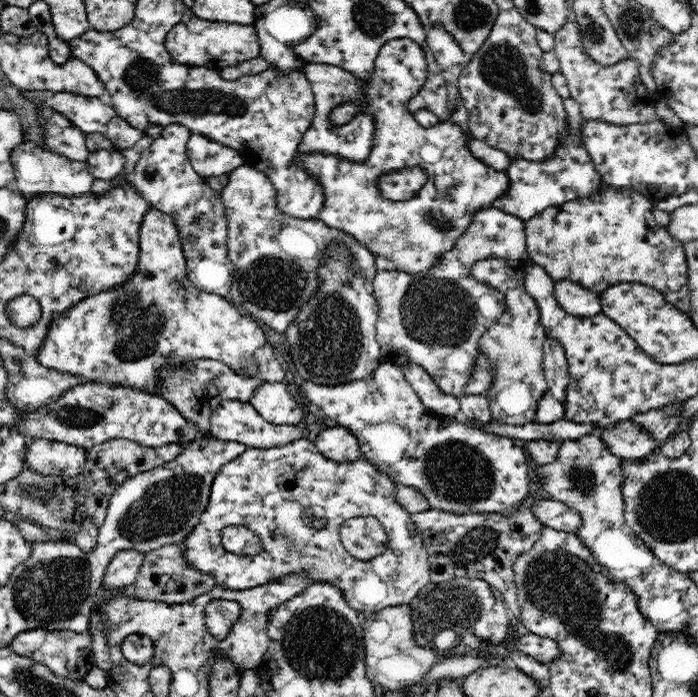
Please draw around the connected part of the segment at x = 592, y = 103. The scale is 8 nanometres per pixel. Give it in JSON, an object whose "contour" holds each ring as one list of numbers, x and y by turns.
{"contour":[[573,22,562,26,553,35,553,51,559,58,559,71,566,77,569,96,579,104,583,120,604,120,618,125,659,120,655,105,650,102,652,92,639,78,638,63,633,58,626,57,610,67,598,64,583,47,580,31]]}

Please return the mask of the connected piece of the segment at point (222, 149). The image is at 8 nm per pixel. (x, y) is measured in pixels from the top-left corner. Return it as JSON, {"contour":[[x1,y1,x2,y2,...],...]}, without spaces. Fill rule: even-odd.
{"contour":[[198,134,188,138,187,155,192,169,206,180,228,175,245,164,238,151]]}

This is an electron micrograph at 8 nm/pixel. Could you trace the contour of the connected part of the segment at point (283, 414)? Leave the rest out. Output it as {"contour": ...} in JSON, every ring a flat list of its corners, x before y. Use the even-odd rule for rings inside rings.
{"contour":[[266,382,258,386,250,402,272,424,297,425,303,418,303,409,294,399,294,388,284,383]]}

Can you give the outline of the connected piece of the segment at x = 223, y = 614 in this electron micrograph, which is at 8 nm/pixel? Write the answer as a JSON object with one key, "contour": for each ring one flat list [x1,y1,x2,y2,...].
{"contour":[[218,599,205,606,205,625,208,632,218,641,230,632,231,626,240,616,241,606,238,602]]}

